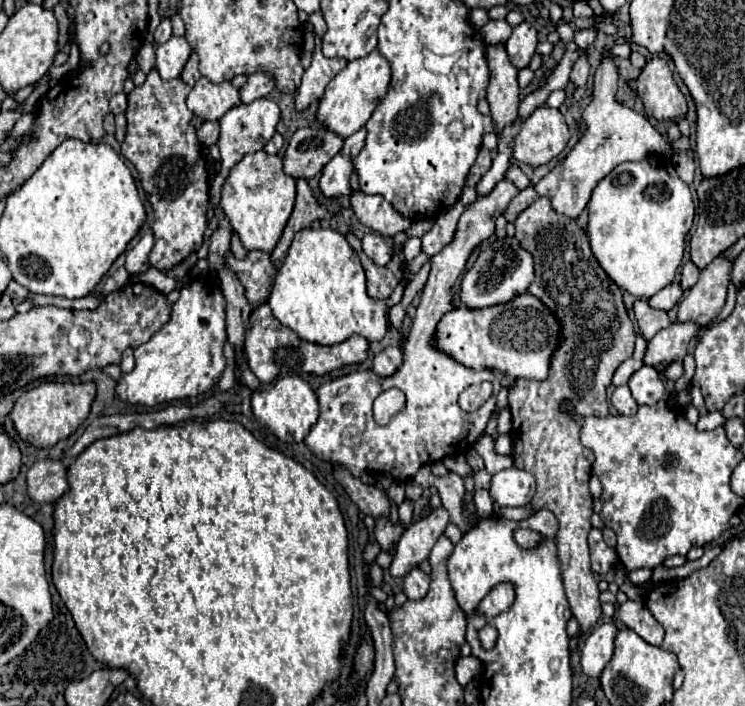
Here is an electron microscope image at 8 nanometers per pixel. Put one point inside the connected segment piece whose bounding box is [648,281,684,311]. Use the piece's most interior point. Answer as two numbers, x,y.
666,298

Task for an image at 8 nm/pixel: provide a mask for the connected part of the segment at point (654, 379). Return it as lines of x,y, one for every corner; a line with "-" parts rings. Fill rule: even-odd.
640,367
628,381
632,397
638,405
656,405
660,399
666,399
662,379
654,367

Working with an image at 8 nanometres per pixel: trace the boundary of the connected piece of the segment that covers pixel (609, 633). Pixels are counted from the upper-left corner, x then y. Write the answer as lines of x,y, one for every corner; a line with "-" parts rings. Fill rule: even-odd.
608,621
596,627
586,639
582,647
582,669
588,677
600,677
602,669
612,659
616,633
618,633
618,627

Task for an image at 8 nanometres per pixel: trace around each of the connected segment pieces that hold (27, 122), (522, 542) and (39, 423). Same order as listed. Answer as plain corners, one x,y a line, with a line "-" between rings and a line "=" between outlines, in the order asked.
26,113
18,119
18,123
14,125
14,129
10,131
10,137
22,137
26,133
30,133
32,129
32,119
34,119
34,113
=
518,528
514,531
514,539
518,547
522,549
534,549
540,545
539,539
535,539
535,531
530,529
=
46,381
34,389
28,389
18,397
14,409
10,411
10,419
20,439
32,443
34,447
54,447
56,441
70,437
88,417
90,405
96,395
94,383
54,383

